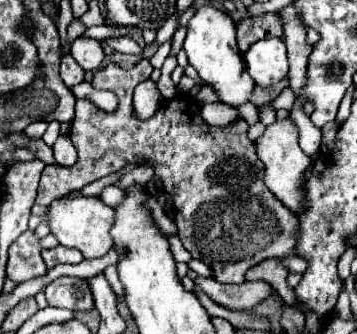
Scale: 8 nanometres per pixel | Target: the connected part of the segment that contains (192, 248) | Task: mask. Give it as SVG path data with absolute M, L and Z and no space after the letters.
M142 59L132 69L122 69L116 63L106 65L104 69L98 69L92 79L94 89L110 89L118 97L118 109L112 113L106 113L102 109L96 109L94 103L86 99L76 101L76 117L70 127L70 139L78 149L78 161L72 167L62 165L48 165L42 171L40 187L38 187L38 205L46 205L52 201L52 197L60 197L68 193L68 189L82 189L84 185L102 179L110 173L120 171L126 163L146 163L154 165L156 175L164 181L164 189L174 195L174 209L176 209L176 225L178 225L178 237L182 245L190 251L194 259L204 261L214 271L214 279L220 283L244 283L244 275L250 267L258 265L264 259L274 257L290 257L292 249L296 245L296 227L298 219L296 215L284 207L276 195L264 185L264 163L258 159L254 143L248 139L246 131L248 125L244 119L236 119L234 123L226 127L214 127L208 125L202 115L196 101L186 95L178 95L162 103L154 113L154 117L142 121L136 117L132 99L134 89L138 85L139 77L147 76L147 69L153 69L148 59Z

